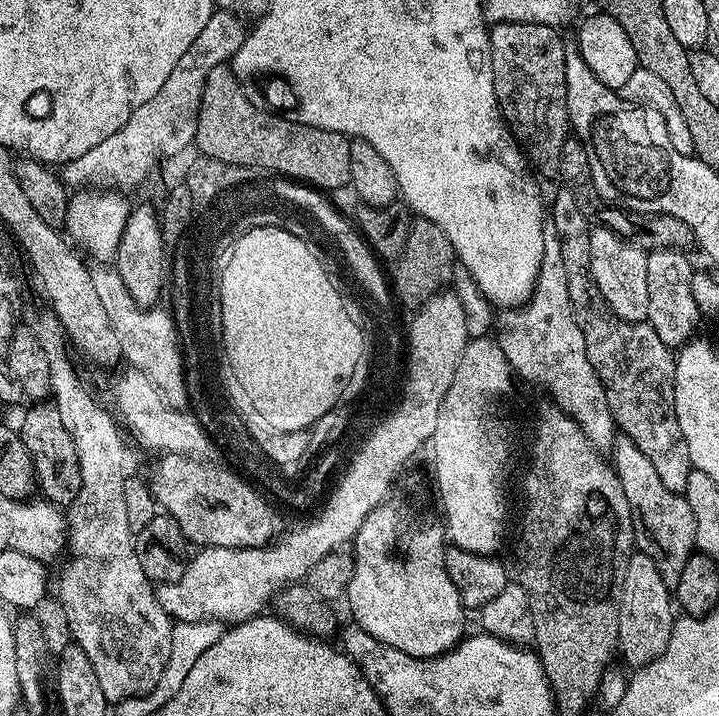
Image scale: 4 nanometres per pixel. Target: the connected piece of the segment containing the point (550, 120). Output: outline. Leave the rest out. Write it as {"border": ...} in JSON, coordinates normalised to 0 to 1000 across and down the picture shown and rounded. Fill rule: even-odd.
{"border":[[[732,31],[684,34],[679,47],[687,131],[701,169],[739,233],[747,242],[769,247],[779,239],[782,204],[793,193],[787,154],[787,61],[779,57],[779,49],[765,36]]]}

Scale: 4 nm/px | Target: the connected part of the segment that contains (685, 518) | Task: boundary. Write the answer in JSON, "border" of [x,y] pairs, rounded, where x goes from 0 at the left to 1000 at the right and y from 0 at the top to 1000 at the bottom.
{"border":[[[862,606],[853,613],[848,647],[857,655],[860,673],[865,673],[865,684],[876,701],[876,712],[882,722],[879,742],[883,764],[904,779],[910,779],[921,802],[921,810],[932,824],[939,824],[943,818],[943,806],[949,803],[949,791],[954,791],[957,778],[969,770],[965,712],[960,712],[957,697],[950,690],[926,684],[904,640],[893,634],[893,628],[875,609]]]}

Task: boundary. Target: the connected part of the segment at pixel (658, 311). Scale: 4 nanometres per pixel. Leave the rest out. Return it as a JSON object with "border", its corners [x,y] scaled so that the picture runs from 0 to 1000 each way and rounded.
{"border":[[[915,346],[901,352],[898,395],[904,409],[904,433],[900,451],[926,483],[944,487],[969,468],[976,437],[971,422],[965,422],[962,383],[965,370],[957,365],[958,353],[943,346]]]}

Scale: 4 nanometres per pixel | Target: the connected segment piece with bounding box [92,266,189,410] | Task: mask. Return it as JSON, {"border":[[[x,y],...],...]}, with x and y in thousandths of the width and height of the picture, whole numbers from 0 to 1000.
{"border":[[[134,372],[128,374],[131,401],[147,440],[153,443],[153,455],[159,455],[159,468],[164,471],[166,496],[179,503],[185,515],[193,517],[211,532],[223,546],[229,564],[241,573],[263,568],[260,539],[256,535],[256,500],[245,468],[245,455],[239,443],[223,427],[195,430],[181,416],[170,383],[159,372]]]}

